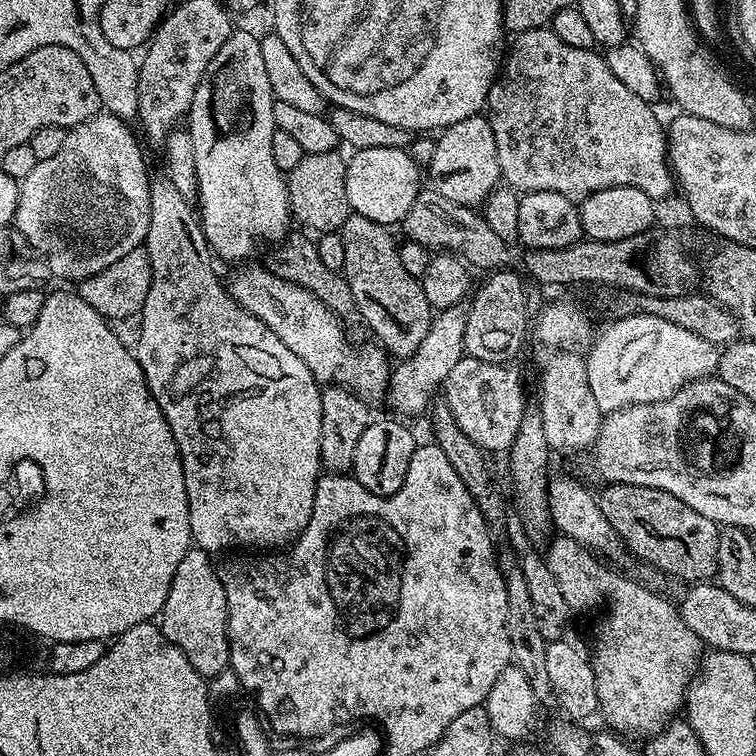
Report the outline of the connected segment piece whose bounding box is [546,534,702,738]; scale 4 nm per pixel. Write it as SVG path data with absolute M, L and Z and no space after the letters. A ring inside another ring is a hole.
M553 535L547 541L546 559L566 606L573 613L584 612L587 608L600 608L604 604L605 616L596 628L596 645L590 648L590 659L594 670L594 682L598 682L599 719L604 719L609 729L621 738L647 738L664 729L669 719L685 707L686 693L696 678L702 663L702 645L698 634L686 626L680 617L680 609L664 596L651 592L644 584L619 576L595 552L584 548L574 538Z

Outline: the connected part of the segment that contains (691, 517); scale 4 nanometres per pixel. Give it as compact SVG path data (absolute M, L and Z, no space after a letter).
M604 484L598 492L600 509L606 514L606 522L614 526L620 536L620 543L628 548L640 560L653 564L660 572L668 576L677 576L684 582L708 582L715 577L718 562L718 538L721 529L706 514L698 514L698 510L690 510L682 498L674 498L674 494L666 494L666 490L658 490L650 486L634 486L633 484Z

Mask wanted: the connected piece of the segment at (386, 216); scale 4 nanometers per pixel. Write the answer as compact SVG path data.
M358 149L346 160L346 198L353 213L382 225L399 225L422 191L422 168L405 149Z

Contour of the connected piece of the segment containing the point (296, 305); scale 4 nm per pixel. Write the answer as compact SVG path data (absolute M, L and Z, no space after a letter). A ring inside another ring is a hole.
M241 263L237 267L240 269L226 280L228 292L247 312L254 314L254 318L270 326L270 330L282 338L284 345L294 350L306 366L310 366L310 374L314 374L317 384L327 386L335 382L356 393L365 402L372 402L387 393L390 356L383 347L375 343L351 344L340 325L343 324L341 317L335 316L326 305L318 302L314 294L302 290L302 286L294 282L278 278L263 263L252 263Z

